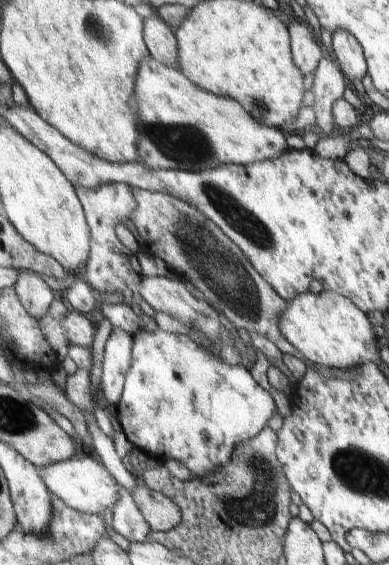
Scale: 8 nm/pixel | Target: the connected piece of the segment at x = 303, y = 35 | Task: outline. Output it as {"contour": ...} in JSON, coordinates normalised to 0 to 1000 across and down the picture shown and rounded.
{"contour":[[[766,32],[743,41],[740,48],[751,60],[751,94],[766,120],[781,127],[784,135],[805,131],[817,122],[823,110],[833,104],[833,83],[805,53],[779,32]]]}

